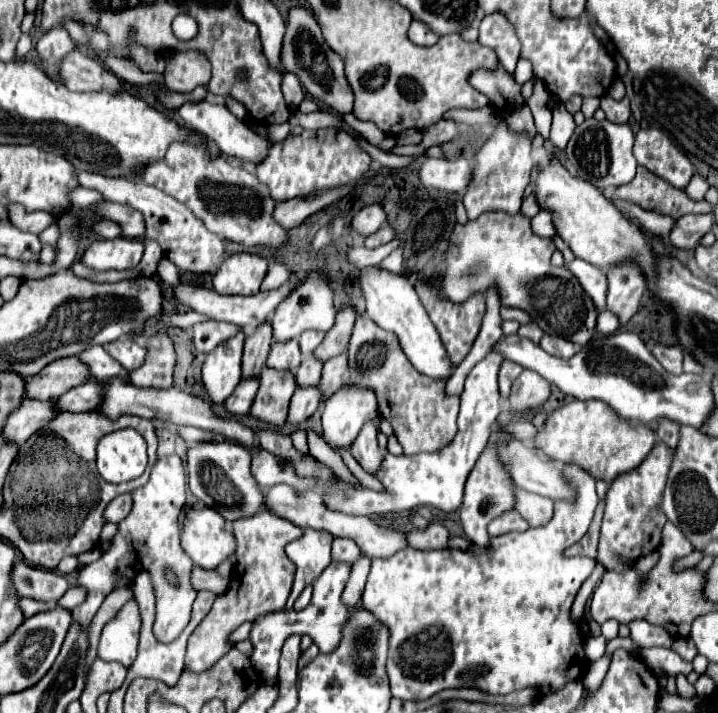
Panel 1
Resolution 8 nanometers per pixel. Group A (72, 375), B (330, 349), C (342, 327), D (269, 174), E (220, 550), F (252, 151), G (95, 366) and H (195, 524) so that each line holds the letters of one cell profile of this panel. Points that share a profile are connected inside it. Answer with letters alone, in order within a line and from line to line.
A
B C
D
E H
F
G

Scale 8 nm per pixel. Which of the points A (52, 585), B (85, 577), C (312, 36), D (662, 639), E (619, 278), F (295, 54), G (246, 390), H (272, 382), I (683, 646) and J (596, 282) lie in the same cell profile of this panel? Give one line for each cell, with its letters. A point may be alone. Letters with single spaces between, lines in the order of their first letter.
A
B
C F
D
E
G
H
I
J

